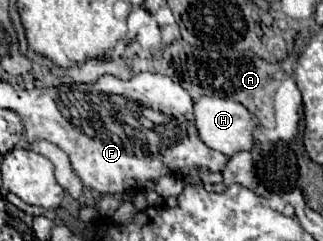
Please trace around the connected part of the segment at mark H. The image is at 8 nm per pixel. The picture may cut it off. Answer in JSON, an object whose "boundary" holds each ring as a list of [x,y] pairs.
{"boundary":[[[203,96],[195,98],[195,126],[207,146],[227,156],[233,156],[235,152],[251,150],[251,146],[255,144],[255,132],[259,130],[259,118],[249,112],[241,102],[219,96]]]}

